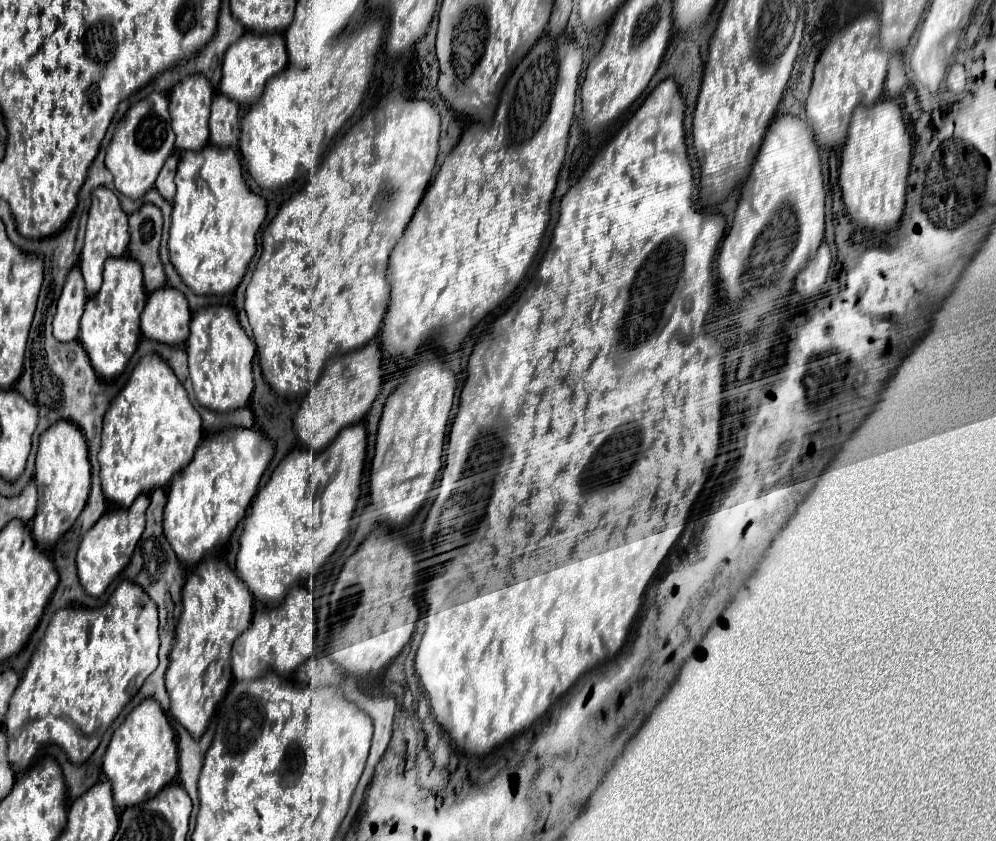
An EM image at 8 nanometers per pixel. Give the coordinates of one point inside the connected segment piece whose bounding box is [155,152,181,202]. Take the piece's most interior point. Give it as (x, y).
(165, 183)

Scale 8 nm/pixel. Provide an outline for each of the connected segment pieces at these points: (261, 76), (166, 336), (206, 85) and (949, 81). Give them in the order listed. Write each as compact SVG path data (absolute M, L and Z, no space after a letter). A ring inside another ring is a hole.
M247 32L235 44L231 44L225 54L223 80L221 80L219 90L225 96L231 96L231 100L239 104L253 104L261 98L267 80L273 78L277 72L281 72L285 66L287 66L287 50L285 50L281 34Z
M165 286L161 292L151 292L141 312L143 336L163 344L185 344L189 338L189 322L189 304L173 286Z
M189 74L169 94L169 110L173 118L173 132L177 136L175 146L179 150L201 150L209 144L209 106L213 98L213 86L203 74Z
M953 66L949 68L947 72L947 78L945 78L945 88L953 94L959 94L963 92L963 86L965 86L965 72L963 72L963 66Z

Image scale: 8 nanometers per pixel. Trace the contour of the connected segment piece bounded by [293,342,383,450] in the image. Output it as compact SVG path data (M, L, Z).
M369 342L367 346L363 346L355 352L349 352L349 354L343 354L343 356L333 356L325 364L317 384L305 396L297 416L293 420L295 432L307 446L311 446L315 450L327 448L335 440L335 436L341 428L363 422L377 392L381 390L381 380L383 380L381 352L379 352L377 342Z

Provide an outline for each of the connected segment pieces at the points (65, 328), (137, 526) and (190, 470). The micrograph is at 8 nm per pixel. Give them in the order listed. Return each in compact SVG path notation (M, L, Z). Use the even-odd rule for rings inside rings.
M75 264L67 274L65 286L57 302L55 320L53 320L53 336L59 342L71 342L77 338L79 320L81 320L85 302L87 302L87 292L85 292L83 276L79 266Z
M141 494L129 508L119 508L105 512L83 536L77 550L77 572L81 586L89 596L101 596L111 580L127 566L137 540L145 530L145 510L149 506L149 496Z
M233 428L203 438L193 460L171 480L163 514L165 536L181 562L195 566L229 540L253 502L273 452L273 442L257 428Z

